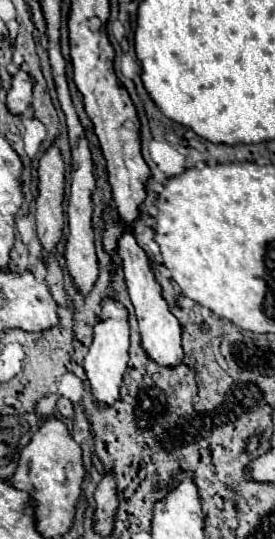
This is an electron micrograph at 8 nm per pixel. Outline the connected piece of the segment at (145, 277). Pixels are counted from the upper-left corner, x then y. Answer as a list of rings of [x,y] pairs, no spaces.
[[[126,228],[126,232],[122,234],[122,238],[118,242],[118,254],[120,254],[122,266],[124,266],[128,294],[130,294],[130,300],[134,304],[134,310],[136,310],[138,328],[140,328],[140,336],[142,336],[142,340],[140,340],[142,348],[146,350],[148,358],[154,360],[162,368],[180,366],[184,362],[184,350],[182,350],[182,338],[180,338],[180,334],[182,334],[180,322],[168,310],[168,304],[164,302],[164,298],[160,294],[160,286],[158,286],[158,282],[156,282],[156,278],[154,278],[154,274],[150,270],[148,256],[136,244],[130,228]]]

